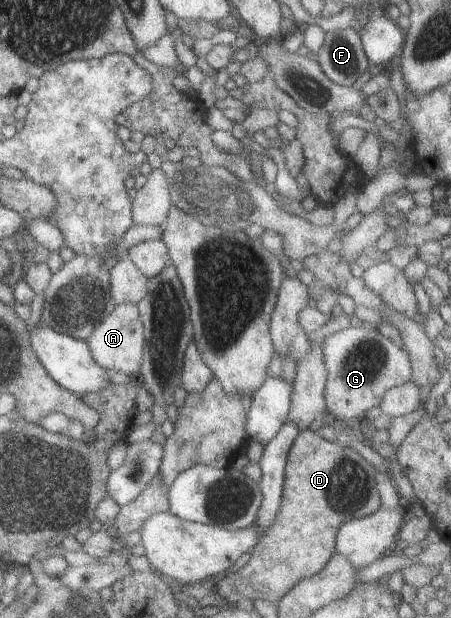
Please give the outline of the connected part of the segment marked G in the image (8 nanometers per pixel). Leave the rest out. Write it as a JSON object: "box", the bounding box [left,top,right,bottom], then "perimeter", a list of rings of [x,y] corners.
{"box":[321,326,411,424],"perimeter":[[[349,326],[331,333],[321,341],[321,355],[326,369],[323,397],[326,412],[346,424],[377,407],[381,395],[392,387],[401,385],[411,377],[408,355],[377,329],[365,326]]]}

